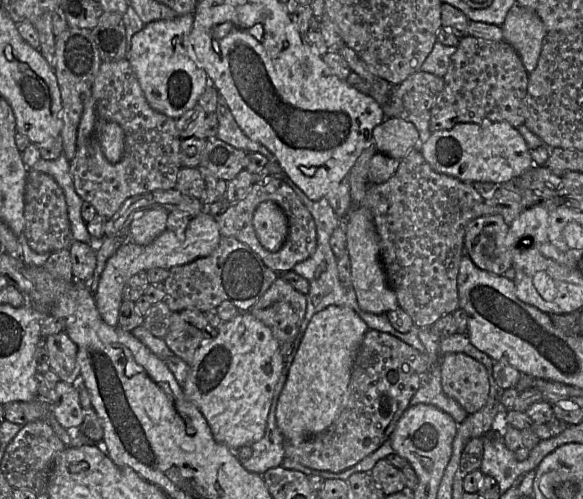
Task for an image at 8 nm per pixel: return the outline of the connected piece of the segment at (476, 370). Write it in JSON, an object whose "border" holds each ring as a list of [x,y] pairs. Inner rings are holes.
{"border":[[[450,353],[442,355],[439,364],[444,393],[468,414],[487,403],[490,383],[482,363],[464,353]]]}

